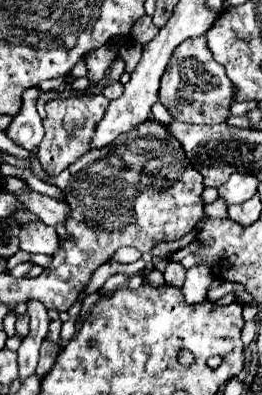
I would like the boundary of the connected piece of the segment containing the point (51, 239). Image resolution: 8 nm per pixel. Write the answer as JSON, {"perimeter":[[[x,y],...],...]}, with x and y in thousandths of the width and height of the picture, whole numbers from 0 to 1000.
{"perimeter":[[[118,559],[80,575],[73,625],[118,646],[210,646],[225,635],[225,620],[233,600],[218,595],[218,585],[187,570],[164,570],[164,559]]]}

